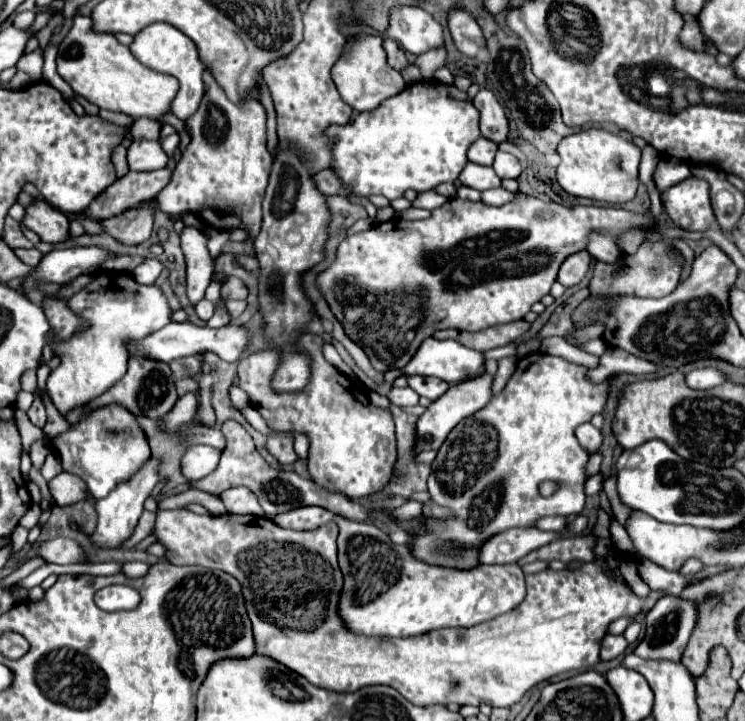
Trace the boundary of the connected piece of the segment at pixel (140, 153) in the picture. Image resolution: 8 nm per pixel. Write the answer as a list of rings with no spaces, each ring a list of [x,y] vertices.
[[[133,141],[127,149],[127,161],[133,171],[155,171],[165,167],[169,157],[159,141]]]

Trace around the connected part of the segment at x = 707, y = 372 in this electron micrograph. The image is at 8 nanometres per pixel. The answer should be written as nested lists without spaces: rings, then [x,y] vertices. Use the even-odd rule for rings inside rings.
[[[695,369],[691,373],[687,373],[687,385],[691,389],[711,389],[725,383],[725,375],[719,373],[717,369]]]

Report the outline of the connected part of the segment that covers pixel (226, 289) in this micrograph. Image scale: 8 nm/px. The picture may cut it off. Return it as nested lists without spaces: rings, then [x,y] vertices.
[[[227,276],[227,281],[220,291],[223,299],[247,299],[247,285],[239,277]]]

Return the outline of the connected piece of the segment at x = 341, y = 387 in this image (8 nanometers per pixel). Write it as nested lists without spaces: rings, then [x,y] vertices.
[[[305,333],[299,339],[299,347],[313,357],[313,373],[305,391],[285,395],[271,389],[269,383],[279,363],[273,351],[259,351],[239,361],[239,387],[249,393],[251,405],[263,415],[269,427],[299,431],[311,439],[309,473],[317,485],[329,491],[341,491],[351,499],[369,497],[385,489],[395,475],[397,441],[393,417],[389,411],[371,405],[359,381],[347,379],[325,361],[323,345],[323,337],[315,333]]]

